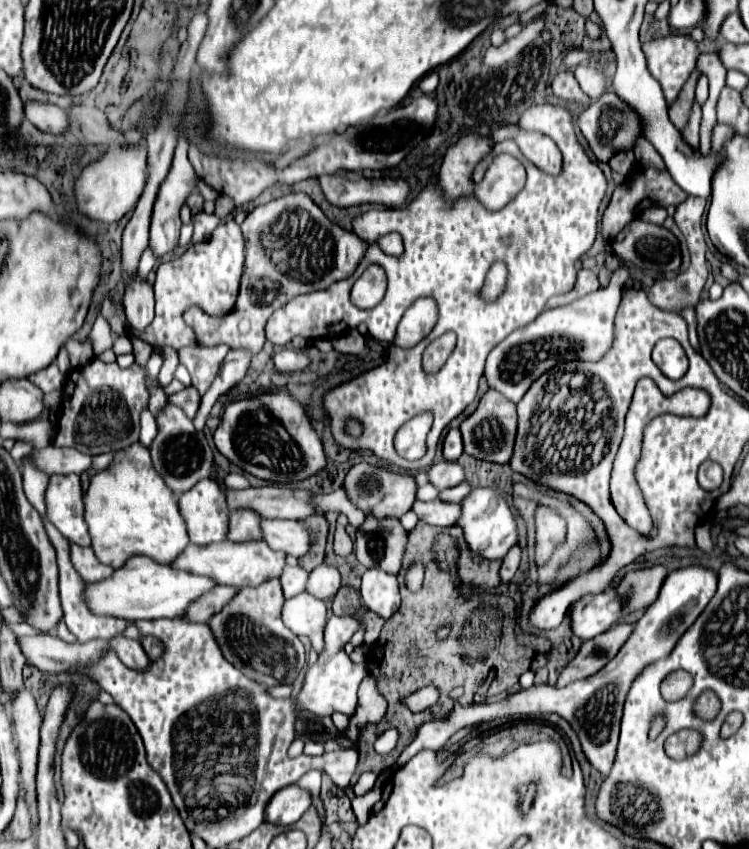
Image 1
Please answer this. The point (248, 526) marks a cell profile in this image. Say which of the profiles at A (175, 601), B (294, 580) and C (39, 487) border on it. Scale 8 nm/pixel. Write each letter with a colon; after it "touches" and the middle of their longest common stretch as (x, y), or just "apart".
A: apart
B: apart
C: apart

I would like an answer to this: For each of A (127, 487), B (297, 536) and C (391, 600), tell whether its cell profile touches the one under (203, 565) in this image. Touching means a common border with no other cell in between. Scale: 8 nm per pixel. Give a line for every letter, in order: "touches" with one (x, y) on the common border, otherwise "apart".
A: touches (180, 554)
B: touches (273, 548)
C: apart

